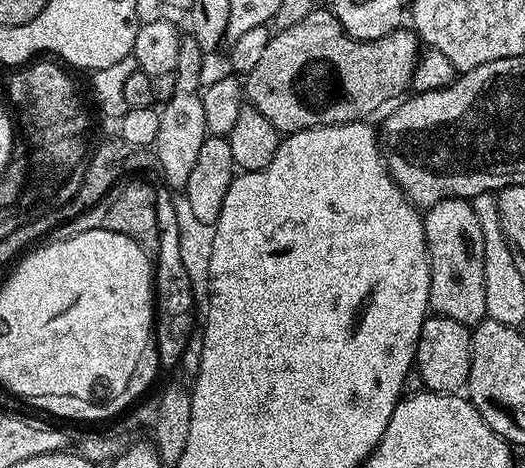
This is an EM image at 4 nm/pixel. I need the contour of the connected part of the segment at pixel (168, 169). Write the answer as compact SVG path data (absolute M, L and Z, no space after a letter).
M183 37L180 41L178 64L174 70L174 92L170 99L161 104L158 116L160 117L160 133L156 133L153 152L157 166L162 166L162 175L165 184L172 189L185 188L186 182L192 177L192 168L196 165L196 157L200 154L200 145L208 138L205 125L204 101L202 92L202 66L207 56L200 49L194 38Z

